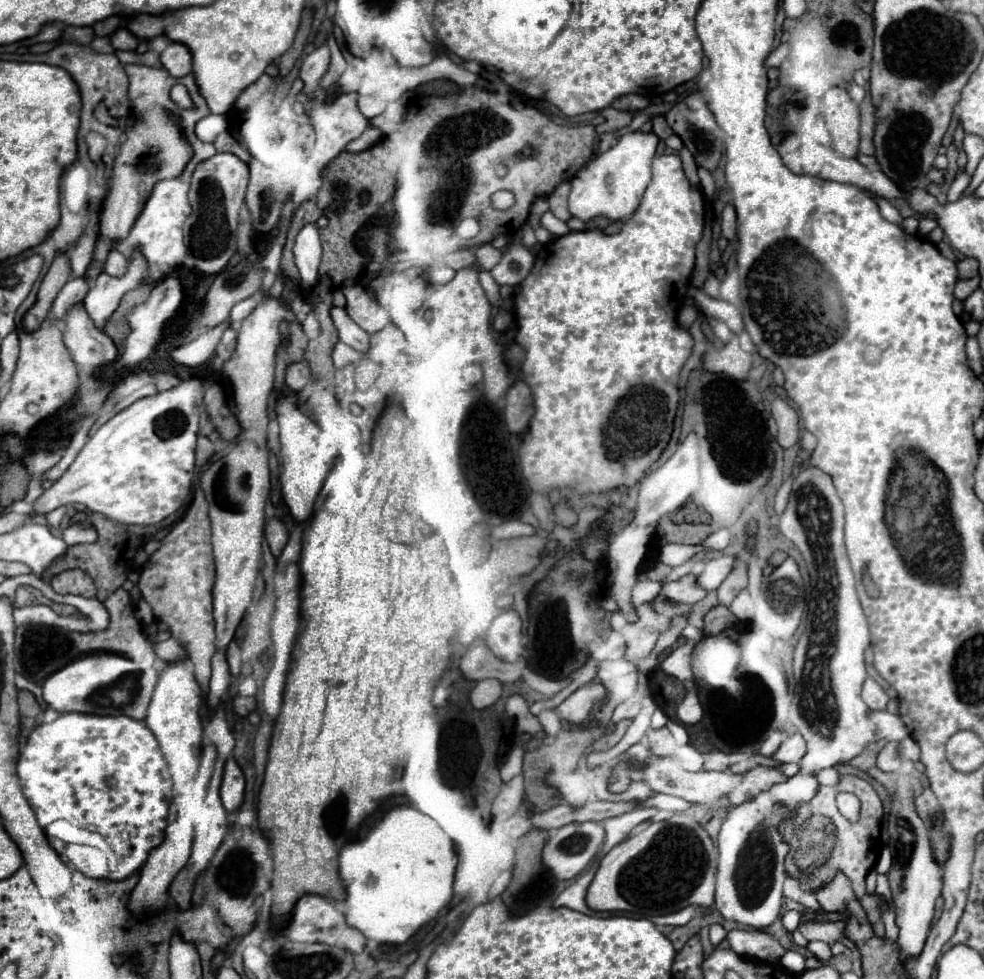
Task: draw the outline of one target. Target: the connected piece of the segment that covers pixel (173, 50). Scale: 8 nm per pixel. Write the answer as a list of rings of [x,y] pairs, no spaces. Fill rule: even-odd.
[[[170,41],[168,47],[160,53],[160,61],[172,77],[186,77],[192,71],[192,55],[182,43]]]

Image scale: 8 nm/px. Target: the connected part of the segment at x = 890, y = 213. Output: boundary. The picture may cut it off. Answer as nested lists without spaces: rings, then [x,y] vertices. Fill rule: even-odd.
[[[878,205],[880,207],[880,215],[886,219],[886,221],[890,221],[890,223],[896,223],[896,225],[900,225],[902,223],[902,217],[900,217],[900,213],[892,207],[892,205]]]

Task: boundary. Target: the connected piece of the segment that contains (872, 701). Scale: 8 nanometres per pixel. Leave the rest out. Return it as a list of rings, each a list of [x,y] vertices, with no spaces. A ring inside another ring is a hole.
[[[868,677],[862,685],[862,699],[870,709],[886,709],[886,703],[888,703],[886,691],[872,677]]]

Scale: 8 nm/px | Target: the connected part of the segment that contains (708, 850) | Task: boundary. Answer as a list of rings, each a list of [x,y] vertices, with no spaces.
[[[680,815],[676,825],[670,821],[650,823],[644,831],[630,835],[628,841],[616,845],[610,853],[606,853],[598,865],[598,871],[588,887],[586,905],[592,911],[624,911],[636,917],[656,917],[680,911],[688,905],[698,907],[712,907],[714,903],[714,881],[716,881],[716,865],[718,865],[718,851],[710,835],[704,827],[688,815]]]

